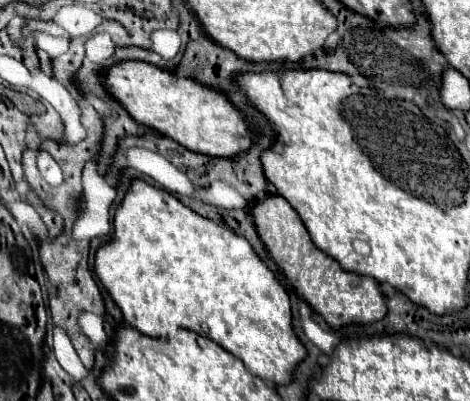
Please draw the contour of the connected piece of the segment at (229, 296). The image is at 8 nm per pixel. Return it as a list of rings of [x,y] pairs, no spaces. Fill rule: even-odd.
[[[132,179],[130,185],[128,185],[128,191],[122,199],[122,203],[118,205],[116,209],[116,215],[114,215],[114,233],[110,237],[110,241],[106,241],[104,245],[98,247],[96,251],[96,259],[94,259],[94,273],[96,277],[100,279],[100,283],[106,287],[106,291],[110,293],[110,297],[116,301],[116,305],[120,307],[122,315],[124,315],[124,321],[126,325],[132,325],[134,329],[138,329],[140,333],[144,335],[150,335],[150,337],[160,337],[164,327],[184,327],[184,329],[190,329],[202,337],[208,337],[212,339],[214,343],[218,343],[220,347],[224,347],[226,351],[230,351],[234,357],[238,357],[246,369],[264,379],[264,381],[270,381],[270,383],[288,383],[292,379],[292,371],[294,367],[298,365],[298,361],[304,359],[306,355],[306,349],[302,347],[302,343],[298,341],[294,329],[292,329],[292,307],[290,307],[290,297],[288,293],[284,291],[284,287],[276,281],[274,273],[262,263],[262,259],[254,253],[254,249],[250,247],[250,243],[232,233],[230,229],[226,227],[220,227],[218,223],[214,223],[212,219],[208,217],[202,217],[198,215],[196,211],[192,211],[190,207],[186,207],[176,195],[164,191],[164,189],[156,189],[152,185],[148,185],[146,181],[142,179]]]

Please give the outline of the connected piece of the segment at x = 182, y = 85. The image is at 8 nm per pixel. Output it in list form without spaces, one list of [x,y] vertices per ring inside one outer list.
[[[120,61],[106,69],[104,87],[136,123],[174,139],[188,151],[214,157],[232,157],[244,153],[252,143],[248,123],[224,97],[224,93],[208,89],[194,79],[178,77],[144,61]]]

